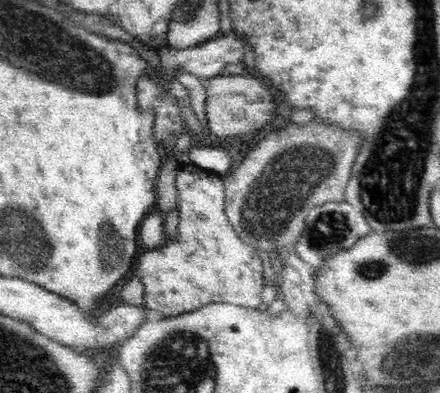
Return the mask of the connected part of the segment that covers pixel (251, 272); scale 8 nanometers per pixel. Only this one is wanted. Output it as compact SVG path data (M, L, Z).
M180 163L176 174L178 187L179 224L175 240L144 252L138 258L138 275L145 286L144 300L149 312L156 317L178 316L212 303L225 302L248 308L263 306L262 258L252 246L238 238L224 211L224 179L202 170L194 163Z

